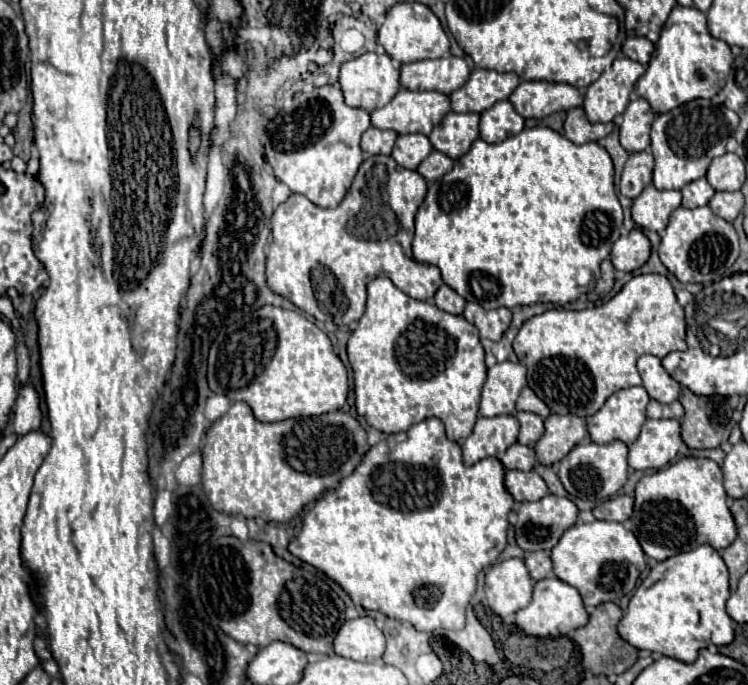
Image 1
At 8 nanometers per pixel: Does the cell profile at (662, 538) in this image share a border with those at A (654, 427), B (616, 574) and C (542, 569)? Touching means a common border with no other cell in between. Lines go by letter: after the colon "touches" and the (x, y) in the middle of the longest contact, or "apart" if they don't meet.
A: touches (661, 467)
B: touches (637, 541)
C: apart

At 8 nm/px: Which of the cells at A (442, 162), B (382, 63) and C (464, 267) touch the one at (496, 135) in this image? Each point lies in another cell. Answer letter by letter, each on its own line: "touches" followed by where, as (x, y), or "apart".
A: apart
B: apart
C: touches (502, 140)

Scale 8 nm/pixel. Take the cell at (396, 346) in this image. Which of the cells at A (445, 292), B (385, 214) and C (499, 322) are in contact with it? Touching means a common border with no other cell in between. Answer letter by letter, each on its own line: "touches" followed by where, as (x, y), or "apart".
A: touches (445, 310)
B: touches (395, 286)
C: touches (474, 325)

